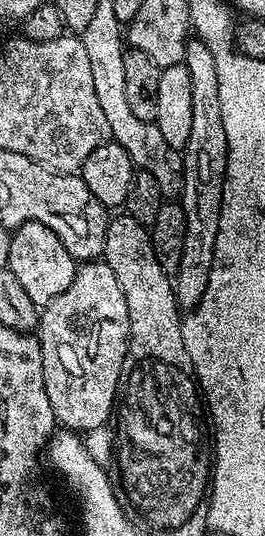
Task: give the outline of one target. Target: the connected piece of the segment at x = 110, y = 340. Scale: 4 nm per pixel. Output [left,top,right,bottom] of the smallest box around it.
[36,259,130,431]

